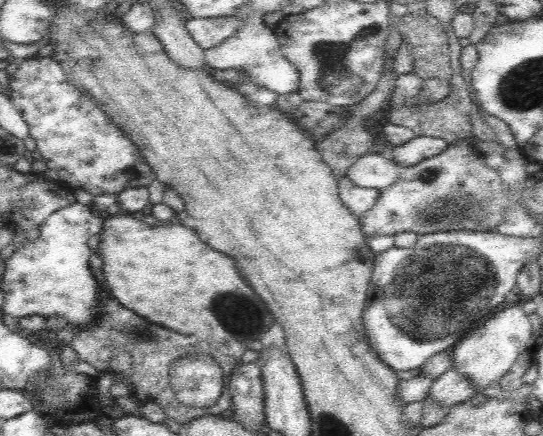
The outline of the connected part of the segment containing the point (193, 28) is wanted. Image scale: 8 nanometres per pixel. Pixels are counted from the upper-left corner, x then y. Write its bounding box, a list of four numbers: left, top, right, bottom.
[186,16,241,50]

